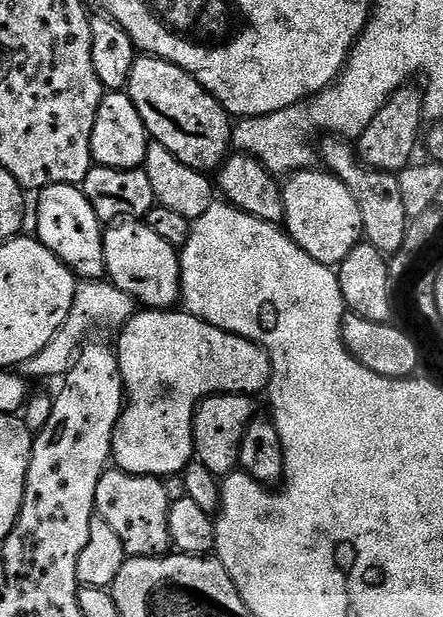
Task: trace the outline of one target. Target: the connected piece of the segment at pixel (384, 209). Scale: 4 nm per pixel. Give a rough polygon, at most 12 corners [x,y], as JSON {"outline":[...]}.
{"outline":[[326,134],[319,159],[359,205],[364,242],[386,257],[410,223],[397,175]]}

